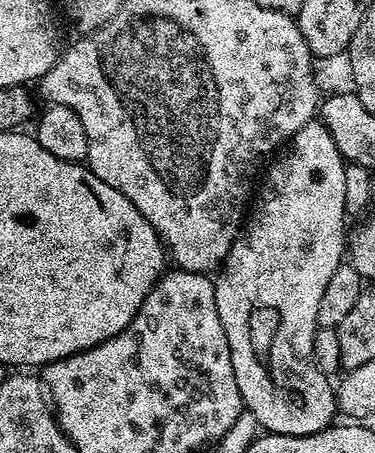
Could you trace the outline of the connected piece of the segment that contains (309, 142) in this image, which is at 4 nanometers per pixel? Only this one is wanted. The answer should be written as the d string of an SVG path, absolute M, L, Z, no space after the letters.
M313 119L307 121L292 137L287 148L267 166L262 177L262 184L258 189L258 196L251 206L250 216L247 218L246 224L241 228L240 236L236 238L234 244L230 247L228 258L225 259L218 273L220 278L217 276L214 281L216 302L218 303L218 319L222 319L222 327L226 331L226 339L230 347L230 359L234 363L234 379L238 383L240 397L244 400L244 409L247 412L252 412L252 417L261 425L261 430L269 433L281 433L291 437L309 437L315 433L321 433L323 429L327 429L329 425L333 424L335 417L332 416L337 416L338 413L333 382L316 366L312 358L312 352L314 351L314 335L318 328L316 323L318 319L318 302L322 299L322 291L326 291L326 283L330 283L334 271L338 271L338 267L346 257L346 229L344 233L344 221L346 222L344 212L344 196L346 195L345 164L346 162L341 157L330 131L324 126L323 120Z

